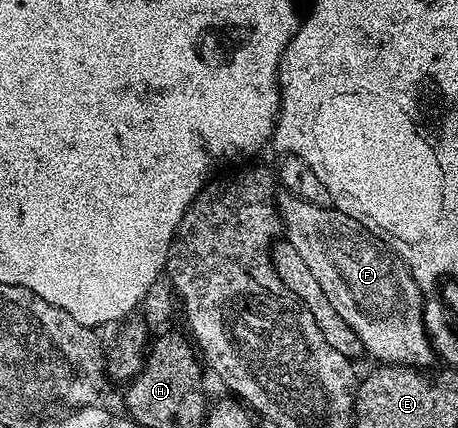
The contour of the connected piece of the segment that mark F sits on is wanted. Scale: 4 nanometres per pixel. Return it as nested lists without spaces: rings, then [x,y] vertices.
[[[286,194],[280,195],[277,203],[285,239],[293,246],[293,250],[297,250],[297,254],[301,254],[305,266],[309,266],[321,290],[325,290],[325,298],[329,298],[333,310],[337,310],[337,314],[345,318],[345,323],[353,330],[353,334],[357,334],[364,353],[368,357],[371,355],[375,362],[383,366],[430,369],[430,364],[436,363],[437,357],[423,321],[425,293],[406,264],[392,255],[358,220],[352,220],[334,206],[310,204]]]

